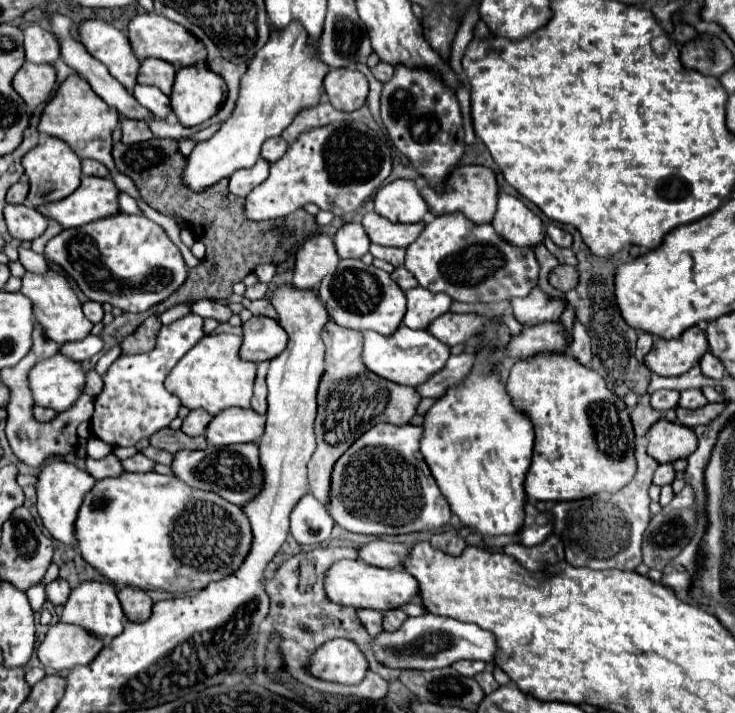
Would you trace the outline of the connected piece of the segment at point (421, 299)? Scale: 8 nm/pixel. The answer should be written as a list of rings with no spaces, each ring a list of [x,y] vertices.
[[[414,287],[406,293],[408,297],[408,311],[404,315],[404,325],[410,329],[426,329],[436,317],[444,315],[452,299],[444,293],[430,293],[424,287]]]

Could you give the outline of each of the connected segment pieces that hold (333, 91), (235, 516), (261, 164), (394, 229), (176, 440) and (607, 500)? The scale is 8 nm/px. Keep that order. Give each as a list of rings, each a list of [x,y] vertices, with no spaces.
[[[332,69],[324,79],[330,103],[340,111],[356,111],[366,103],[368,79],[356,69]]]
[[[124,473],[120,477],[114,479],[102,479],[96,481],[96,485],[92,487],[92,491],[86,495],[78,519],[76,519],[76,539],[78,539],[78,549],[82,553],[82,557],[94,567],[98,569],[106,579],[110,579],[112,583],[116,583],[118,587],[130,585],[130,587],[138,587],[138,589],[152,589],[152,591],[168,591],[168,593],[190,593],[190,591],[200,591],[204,589],[208,583],[212,581],[222,581],[228,575],[236,573],[240,569],[240,565],[244,563],[246,555],[250,553],[252,547],[252,529],[250,529],[250,521],[244,513],[242,507],[228,503],[226,499],[222,499],[220,495],[212,493],[212,491],[200,491],[194,487],[188,487],[184,481],[170,477],[170,475],[160,475],[160,473]]]
[[[260,157],[254,167],[234,171],[234,175],[230,177],[230,193],[238,197],[246,197],[256,185],[260,185],[268,177],[268,169],[270,169],[270,163]]]
[[[366,213],[362,219],[362,225],[370,241],[384,247],[408,247],[410,243],[416,241],[420,231],[426,227],[424,221],[412,223],[412,225],[392,223],[388,219],[382,219],[382,215],[378,213]]]
[[[164,427],[162,431],[156,431],[150,437],[150,445],[156,449],[166,449],[170,453],[178,453],[182,449],[206,449],[206,439],[204,439],[204,435],[188,437],[182,431]]]
[[[640,437],[636,441],[636,461],[636,477],[632,479],[632,483],[628,483],[628,487],[620,489],[618,495],[600,493],[580,501],[556,503],[552,507],[556,535],[560,535],[560,539],[564,541],[566,561],[572,567],[636,571],[636,567],[642,563],[644,531],[652,519],[648,489],[658,467],[658,461],[646,453],[646,437]]]

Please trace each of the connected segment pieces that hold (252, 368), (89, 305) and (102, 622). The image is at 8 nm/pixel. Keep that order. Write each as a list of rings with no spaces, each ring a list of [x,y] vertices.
[[[206,335],[202,337],[170,371],[166,379],[168,393],[176,395],[188,409],[204,407],[210,415],[218,415],[228,407],[250,407],[252,387],[256,377],[256,363],[242,361],[238,357],[242,337],[240,335]]]
[[[86,301],[86,303],[82,305],[82,309],[84,309],[84,315],[86,315],[92,323],[102,321],[102,317],[104,317],[104,309],[102,309],[102,305],[96,303],[96,301]]]
[[[86,581],[82,585],[78,585],[76,589],[72,589],[68,603],[64,605],[64,611],[60,615],[62,623],[72,623],[78,625],[82,629],[86,629],[86,633],[110,641],[114,637],[120,635],[122,625],[124,625],[124,613],[120,607],[120,601],[116,597],[116,587],[110,583],[96,583],[96,581]]]

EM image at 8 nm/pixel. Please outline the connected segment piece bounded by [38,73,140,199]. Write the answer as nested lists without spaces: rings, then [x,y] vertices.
[[[78,73],[70,75],[56,91],[56,95],[46,103],[40,123],[38,123],[38,131],[58,137],[62,141],[66,141],[70,145],[70,149],[80,157],[90,157],[96,159],[100,163],[104,163],[110,169],[110,177],[116,183],[116,187],[120,187],[120,191],[126,191],[130,197],[140,197],[136,191],[136,185],[132,185],[132,181],[122,175],[120,171],[116,171],[114,161],[112,161],[112,131],[118,125],[118,113],[114,109],[110,109],[88,85],[88,81],[84,77],[80,77]]]

